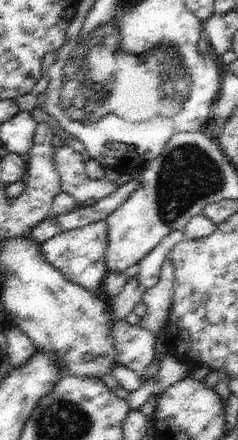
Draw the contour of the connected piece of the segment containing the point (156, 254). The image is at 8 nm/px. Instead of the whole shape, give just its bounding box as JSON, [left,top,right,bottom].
[135,230,183,290]

